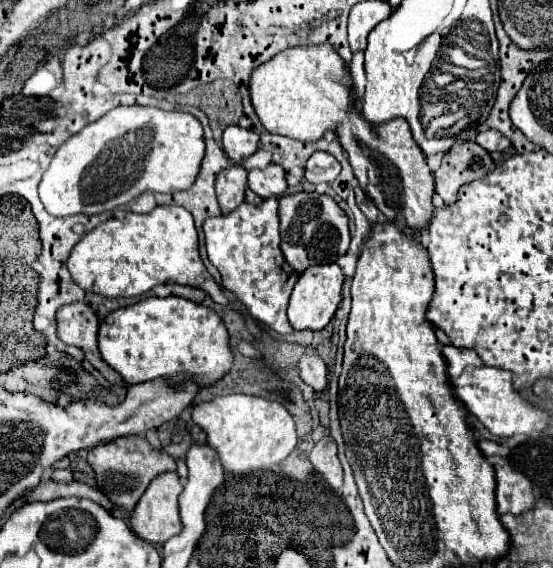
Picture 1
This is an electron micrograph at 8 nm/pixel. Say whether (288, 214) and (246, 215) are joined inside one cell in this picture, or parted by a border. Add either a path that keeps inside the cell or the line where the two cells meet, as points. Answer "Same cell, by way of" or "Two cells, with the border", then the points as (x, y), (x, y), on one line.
Two cells, with the border (279, 198), (280, 247), (289, 266), (292, 266), (300, 273)

